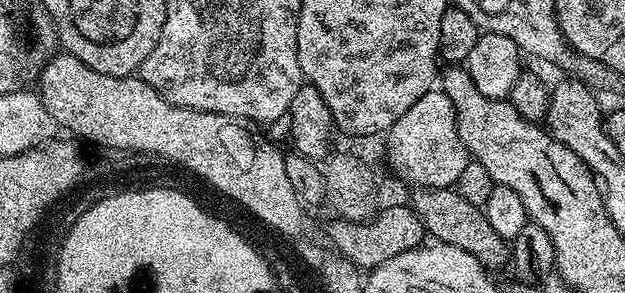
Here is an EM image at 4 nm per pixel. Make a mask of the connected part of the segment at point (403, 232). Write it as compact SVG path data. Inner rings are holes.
M412 205L389 206L378 209L368 220L352 222L340 217L327 237L332 249L342 258L352 262L358 268L372 268L385 262L386 258L402 254L408 250L416 250L426 241L427 231L424 224L417 218Z

